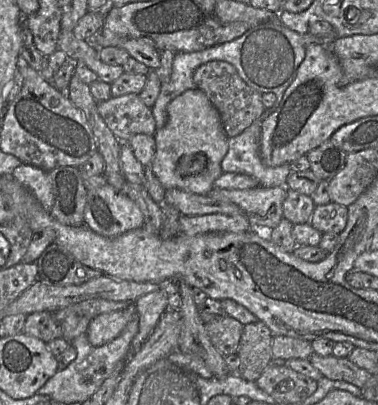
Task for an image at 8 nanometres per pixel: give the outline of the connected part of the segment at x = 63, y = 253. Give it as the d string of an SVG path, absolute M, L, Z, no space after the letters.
M53 242L36 260L38 280L54 286L80 285L103 273L80 263L64 246Z

